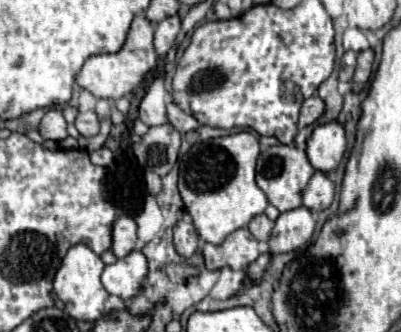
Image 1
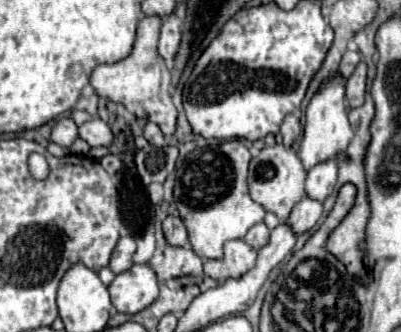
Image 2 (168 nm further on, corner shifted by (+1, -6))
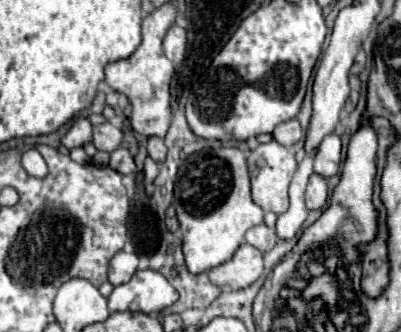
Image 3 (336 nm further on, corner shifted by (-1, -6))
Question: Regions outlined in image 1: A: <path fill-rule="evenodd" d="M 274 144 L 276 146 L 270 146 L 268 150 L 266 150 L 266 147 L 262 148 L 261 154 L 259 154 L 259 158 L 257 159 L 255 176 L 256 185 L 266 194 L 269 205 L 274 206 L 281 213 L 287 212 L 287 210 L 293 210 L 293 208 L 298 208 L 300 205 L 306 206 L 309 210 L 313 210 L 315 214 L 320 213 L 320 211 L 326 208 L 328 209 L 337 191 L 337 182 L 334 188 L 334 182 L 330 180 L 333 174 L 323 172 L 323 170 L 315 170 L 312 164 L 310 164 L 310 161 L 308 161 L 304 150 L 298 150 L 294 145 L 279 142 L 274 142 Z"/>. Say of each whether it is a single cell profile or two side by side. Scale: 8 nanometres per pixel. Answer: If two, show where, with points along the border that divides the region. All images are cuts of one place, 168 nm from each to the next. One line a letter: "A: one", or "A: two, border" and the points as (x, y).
A: two, border (315, 170), (302, 193), (302, 204)

